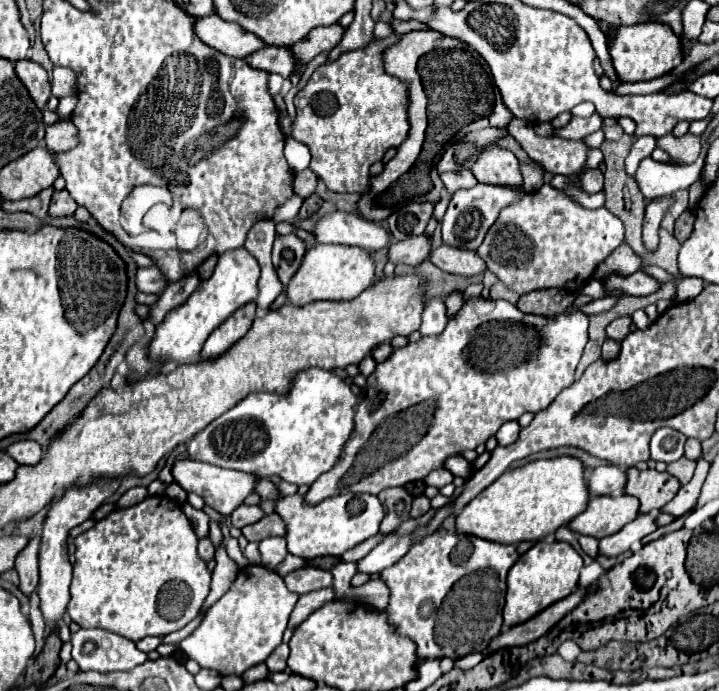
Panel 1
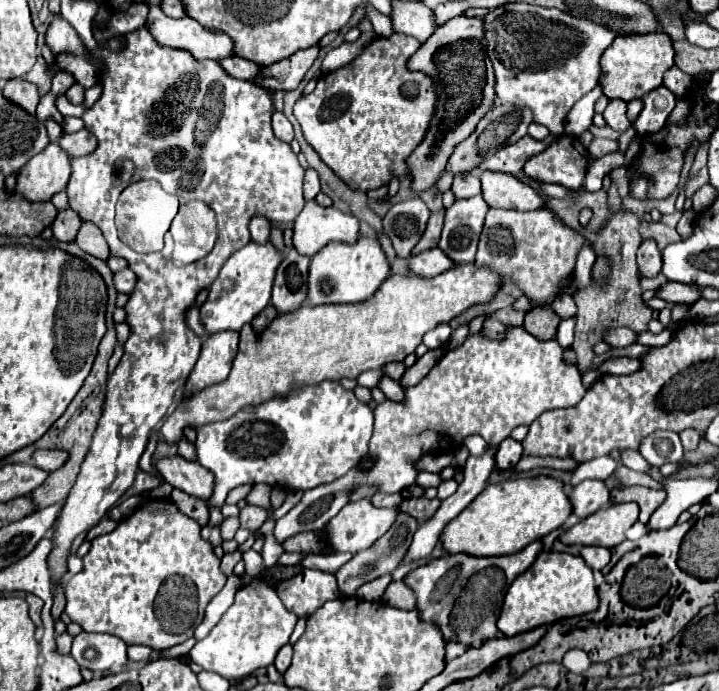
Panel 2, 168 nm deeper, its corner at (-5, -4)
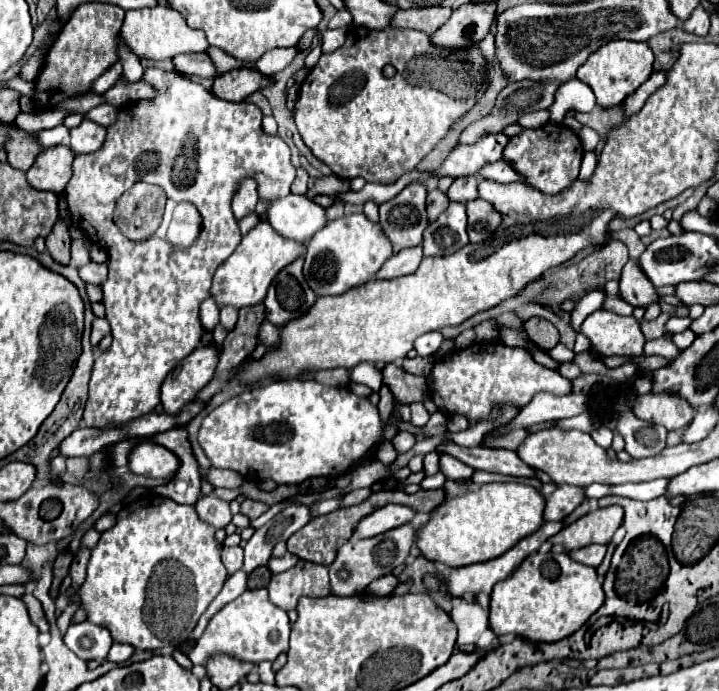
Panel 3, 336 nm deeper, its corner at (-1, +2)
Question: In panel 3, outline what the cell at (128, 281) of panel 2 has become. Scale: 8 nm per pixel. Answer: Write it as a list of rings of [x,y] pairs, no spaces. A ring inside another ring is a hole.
[[[91,262],[91,264],[87,264],[87,266],[81,266],[81,268],[79,268],[79,276],[81,276],[87,284],[103,286],[103,282],[105,282],[105,278],[107,278],[107,264]]]

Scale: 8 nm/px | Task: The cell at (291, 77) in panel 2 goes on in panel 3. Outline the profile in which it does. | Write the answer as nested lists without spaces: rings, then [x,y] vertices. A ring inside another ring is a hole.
[[[235,68],[231,72],[221,74],[221,78],[215,78],[213,92],[215,96],[229,100],[229,102],[241,102],[249,94],[271,86],[275,80],[257,68]]]

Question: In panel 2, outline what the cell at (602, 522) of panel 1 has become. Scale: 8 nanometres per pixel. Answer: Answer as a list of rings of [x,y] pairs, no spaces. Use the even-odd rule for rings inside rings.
[[[613,504],[605,510],[597,510],[573,528],[569,528],[559,540],[563,544],[581,546],[605,546],[613,548],[625,540],[627,528],[637,522],[637,504]]]

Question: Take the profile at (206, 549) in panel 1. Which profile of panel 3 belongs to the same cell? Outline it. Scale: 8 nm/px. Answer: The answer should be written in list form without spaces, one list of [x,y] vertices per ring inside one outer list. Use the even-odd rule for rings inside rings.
[[[215,494],[203,496],[197,504],[195,510],[199,518],[207,524],[213,524],[215,530],[225,528],[231,522],[231,512],[229,512],[229,502],[219,500]]]

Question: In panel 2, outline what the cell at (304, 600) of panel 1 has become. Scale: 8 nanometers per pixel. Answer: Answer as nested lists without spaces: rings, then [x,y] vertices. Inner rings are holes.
[[[383,576],[383,578],[377,578],[365,586],[361,586],[357,590],[357,598],[363,598],[363,600],[381,600],[385,588],[389,586],[391,582],[391,576]]]

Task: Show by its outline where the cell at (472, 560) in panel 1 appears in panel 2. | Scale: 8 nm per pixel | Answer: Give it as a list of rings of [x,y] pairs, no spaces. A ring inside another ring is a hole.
[[[535,540],[521,552],[499,558],[445,554],[443,558],[431,560],[427,566],[409,572],[405,582],[417,594],[417,610],[421,612],[421,618],[439,624],[447,642],[459,640],[469,646],[475,644],[479,646],[481,642],[497,634],[497,616],[501,612],[503,596],[509,584],[527,568],[531,568],[541,550],[543,550],[543,540]]]

